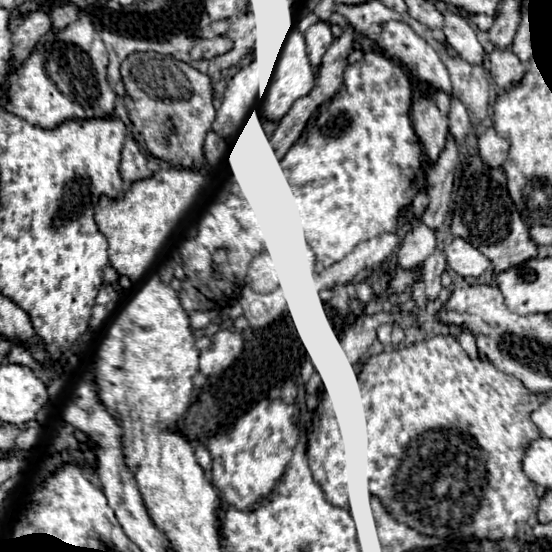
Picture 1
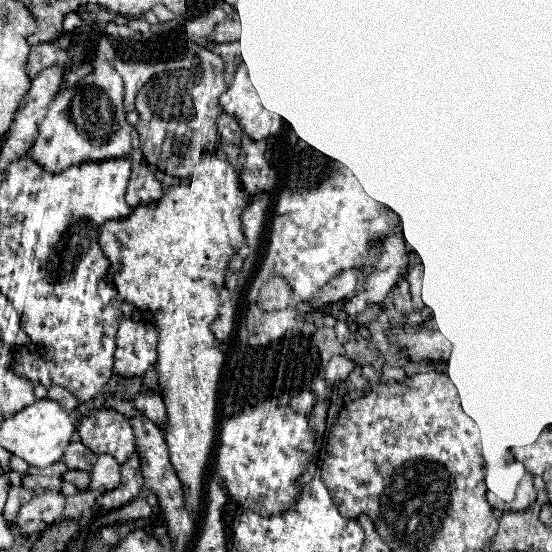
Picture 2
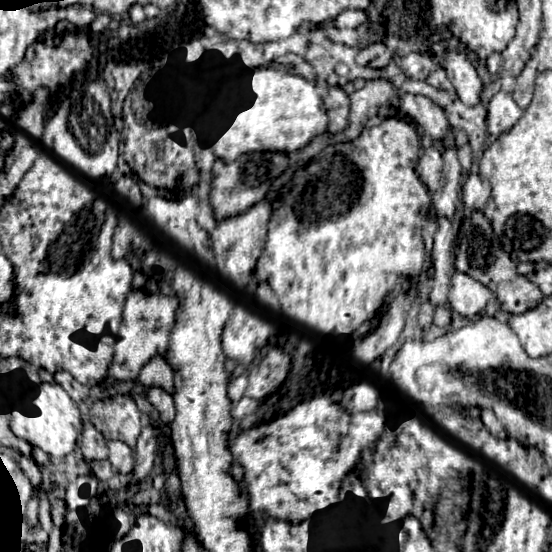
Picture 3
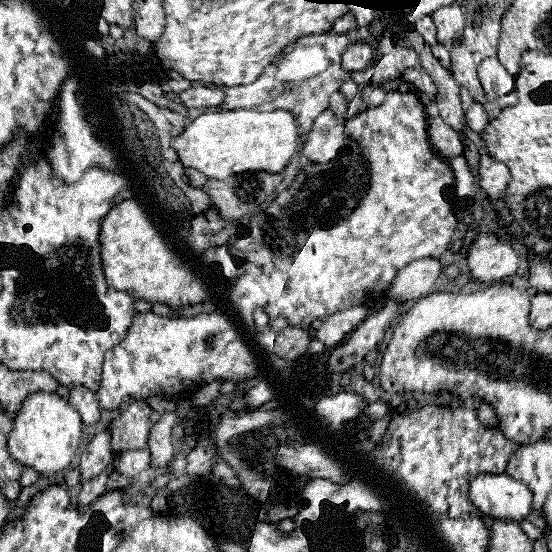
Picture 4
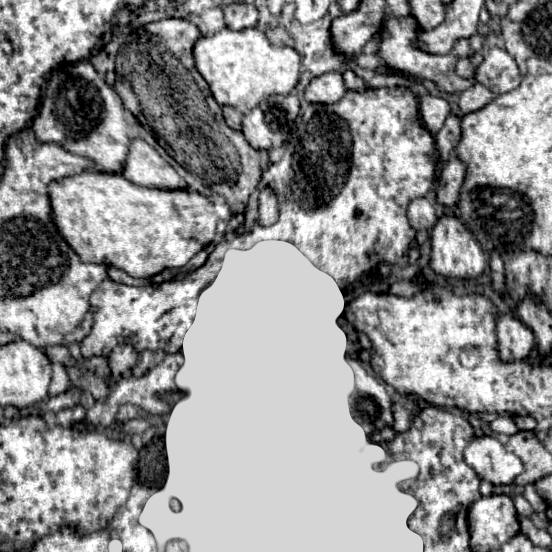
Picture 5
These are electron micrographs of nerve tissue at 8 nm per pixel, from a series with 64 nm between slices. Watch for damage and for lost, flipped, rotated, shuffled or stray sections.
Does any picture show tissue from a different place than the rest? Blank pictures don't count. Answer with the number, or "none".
none

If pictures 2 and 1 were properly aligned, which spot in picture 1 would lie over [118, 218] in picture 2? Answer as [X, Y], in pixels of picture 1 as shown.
[111, 190]

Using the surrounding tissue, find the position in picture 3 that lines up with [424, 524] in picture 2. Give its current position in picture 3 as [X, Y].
[485, 535]

